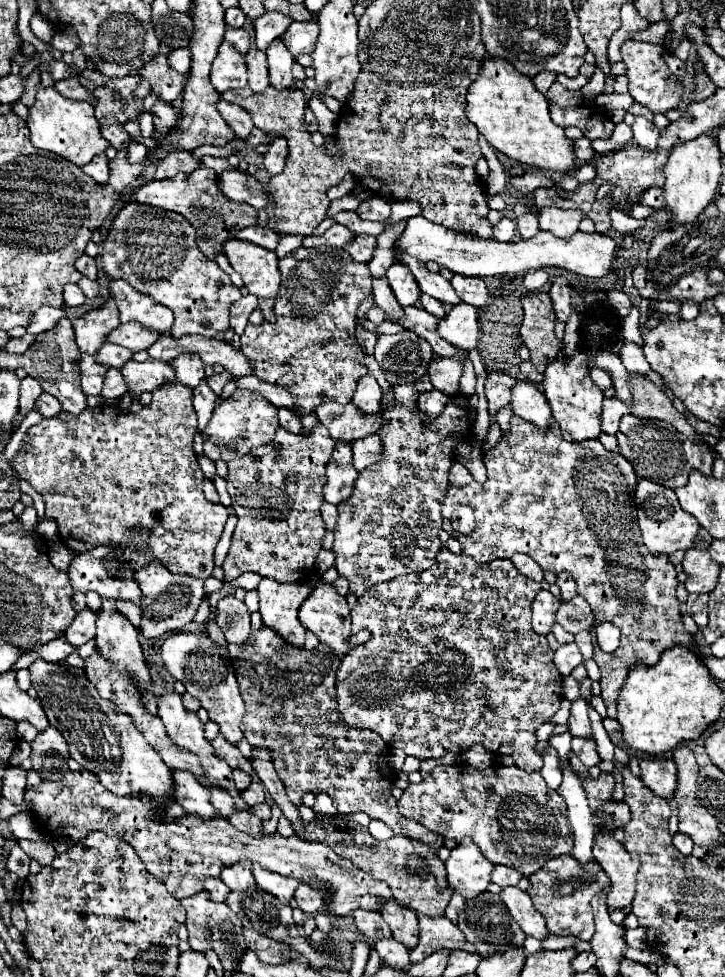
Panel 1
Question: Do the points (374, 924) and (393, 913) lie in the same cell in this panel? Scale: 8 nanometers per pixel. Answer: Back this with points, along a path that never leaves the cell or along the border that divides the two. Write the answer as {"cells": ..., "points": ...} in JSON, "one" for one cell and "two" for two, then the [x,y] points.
{"cells":"two","points":[[380,912],[380,915],[382,915],[384,921],[386,921],[386,923],[388,923],[388,925],[390,926],[392,938]]}

